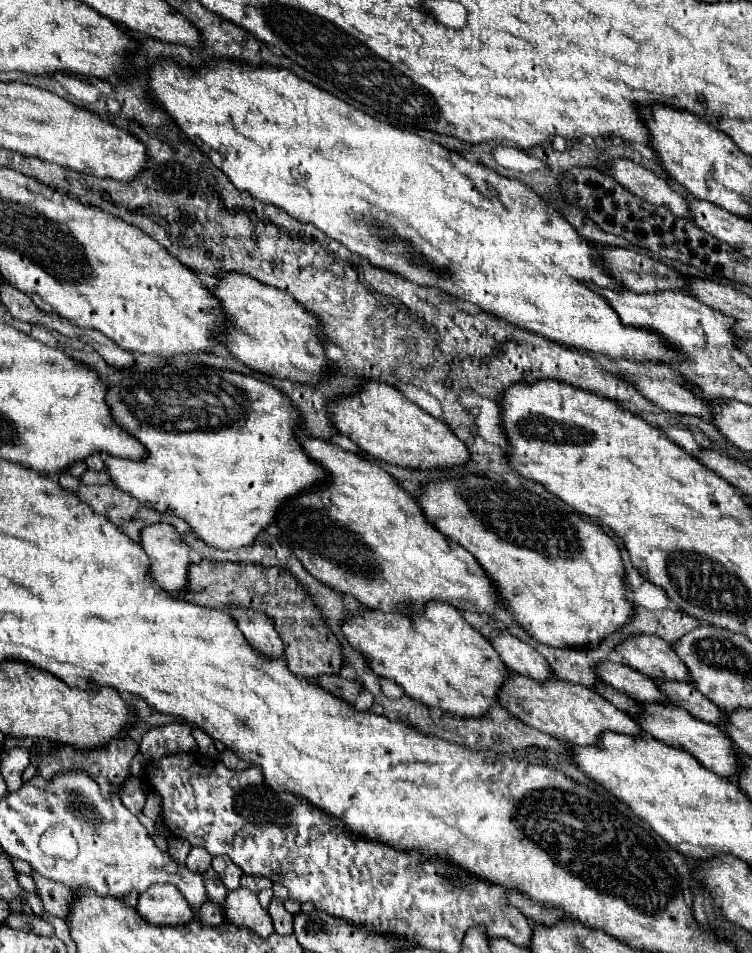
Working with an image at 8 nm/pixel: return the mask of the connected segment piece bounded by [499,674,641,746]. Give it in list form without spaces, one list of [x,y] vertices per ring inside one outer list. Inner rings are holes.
[[[511,674],[499,698],[507,712],[553,738],[569,742],[571,746],[593,746],[599,742],[603,732],[619,732],[633,738],[641,736],[637,720],[633,720],[627,712],[615,708],[609,700],[605,700],[597,692],[559,678],[535,682],[527,676]]]

